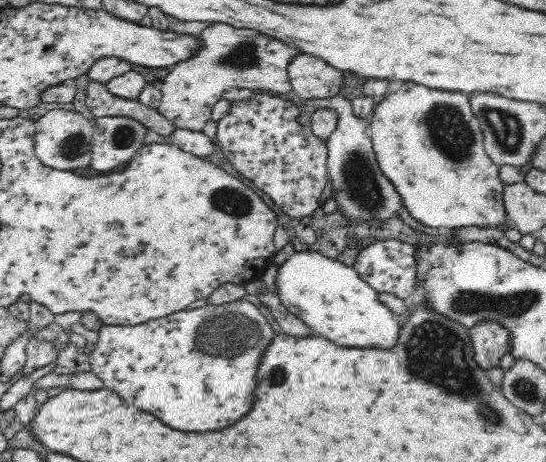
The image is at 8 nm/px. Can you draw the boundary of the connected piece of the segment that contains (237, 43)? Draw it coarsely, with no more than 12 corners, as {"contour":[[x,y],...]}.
{"contour":[[213,22],[157,111],[201,132],[232,87],[294,92],[297,44]]}

